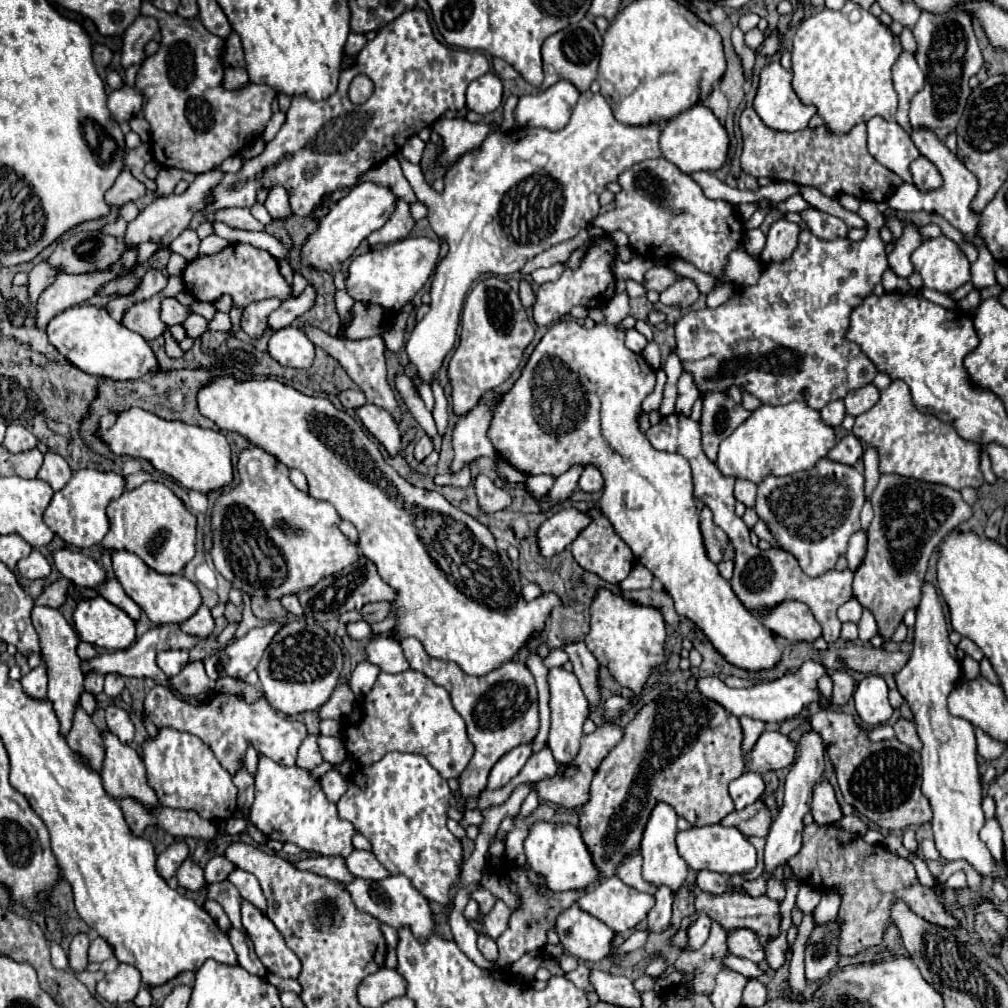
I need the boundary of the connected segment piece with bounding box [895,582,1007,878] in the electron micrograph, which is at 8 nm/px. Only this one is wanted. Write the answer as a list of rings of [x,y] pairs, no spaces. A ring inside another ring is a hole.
[[[923,582],[921,602],[917,606],[913,652],[905,668],[895,676],[895,682],[911,706],[915,726],[923,742],[923,794],[933,808],[933,838],[945,860],[965,858],[979,874],[1007,878],[1003,864],[995,866],[991,852],[979,840],[985,816],[981,810],[981,782],[975,760],[975,728],[969,720],[951,716],[947,708],[947,696],[959,680],[963,680],[963,672],[957,660],[957,648],[949,642],[947,620],[939,594],[931,582]]]

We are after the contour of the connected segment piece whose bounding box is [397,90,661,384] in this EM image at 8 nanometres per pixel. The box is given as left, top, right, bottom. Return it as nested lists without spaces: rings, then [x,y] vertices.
[[[587,90],[587,92],[581,94],[579,102],[575,104],[569,124],[567,124],[565,128],[561,128],[561,130],[551,132],[551,130],[547,130],[547,128],[517,128],[517,130],[507,132],[507,134],[505,134],[505,132],[491,132],[491,134],[483,140],[483,144],[481,144],[479,148],[473,148],[471,152],[465,152],[465,154],[447,170],[447,174],[445,174],[445,190],[443,190],[443,192],[431,190],[431,186],[429,186],[429,184],[425,182],[425,178],[423,178],[423,170],[421,170],[417,164],[411,164],[411,162],[403,160],[401,154],[397,154],[405,178],[409,180],[409,184],[411,184],[411,188],[415,190],[417,198],[429,208],[427,220],[429,220],[431,228],[435,230],[435,234],[437,234],[439,238],[443,238],[443,240],[449,244],[449,252],[447,252],[447,256],[437,264],[437,270],[435,270],[435,276],[433,276],[433,282],[431,282],[431,290],[429,290],[429,294],[431,294],[429,312],[427,312],[425,318],[415,326],[415,330],[411,332],[411,338],[407,340],[407,346],[405,346],[405,348],[407,348],[407,356],[409,356],[409,364],[415,366],[415,376],[421,378],[421,382],[433,384],[433,380],[437,380],[439,370],[441,370],[441,366],[443,366],[443,360],[445,360],[445,356],[449,354],[449,350],[451,350],[453,344],[455,344],[457,328],[459,328],[459,316],[461,316],[461,308],[463,308],[463,300],[465,300],[465,294],[467,294],[467,290],[471,288],[471,284],[477,282],[479,278],[489,276],[489,274],[493,274],[493,276],[511,276],[511,274],[517,274],[517,272],[525,266],[527,260],[535,258],[537,254],[541,254],[541,252],[547,250],[549,246],[559,244],[559,242],[565,242],[565,240],[577,236],[581,230],[589,228],[591,220],[599,214],[599,194],[605,190],[605,184],[615,182],[617,176],[619,176],[621,172],[625,172],[627,168],[631,168],[635,162],[643,162],[643,160],[649,160],[649,158],[659,158],[659,156],[661,156],[661,150],[659,150],[659,134],[661,134],[661,132],[659,132],[659,126],[655,126],[655,124],[653,124],[653,126],[625,126],[625,124],[621,124],[621,122],[615,122],[613,114],[611,114],[611,108],[609,108],[609,104],[605,102],[605,98],[603,98],[601,94],[593,94],[593,92]]]

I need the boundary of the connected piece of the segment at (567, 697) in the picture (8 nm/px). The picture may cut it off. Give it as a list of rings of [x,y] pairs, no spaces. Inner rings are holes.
[[[557,666],[549,670],[549,688],[551,688],[551,730],[549,730],[549,748],[553,750],[553,756],[559,764],[567,764],[573,760],[573,756],[579,750],[579,740],[583,736],[583,722],[589,716],[589,704],[583,696],[583,690],[579,688],[579,680],[575,680],[573,672],[567,672],[565,668]]]

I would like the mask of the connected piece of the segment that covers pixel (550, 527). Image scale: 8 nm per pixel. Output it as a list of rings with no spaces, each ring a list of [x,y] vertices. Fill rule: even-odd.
[[[567,506],[555,512],[541,524],[537,532],[541,554],[549,558],[561,552],[565,546],[569,546],[579,536],[583,528],[587,528],[587,524],[591,524],[589,512],[577,510],[575,506]]]

